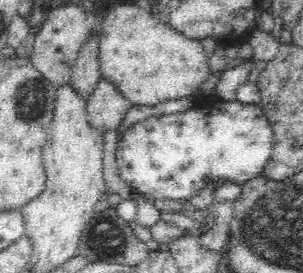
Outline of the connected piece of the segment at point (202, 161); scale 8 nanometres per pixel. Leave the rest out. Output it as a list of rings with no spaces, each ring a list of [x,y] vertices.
[[[211,94],[198,98],[196,105],[191,109],[174,114],[154,115],[132,125],[123,134],[123,137],[116,142],[116,164],[120,172],[120,177],[129,184],[133,191],[143,194],[143,196],[146,196],[150,200],[173,199],[182,202],[185,199],[192,199],[203,187],[210,185],[221,186],[224,182],[240,183],[242,185],[244,182],[261,175],[262,168],[268,163],[269,157],[271,156],[273,148],[272,134],[271,125],[269,125],[269,121],[267,121],[267,118],[265,118],[263,111],[257,103],[244,104],[236,98],[233,101],[227,101]]]

